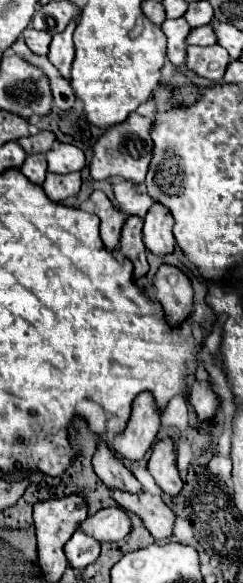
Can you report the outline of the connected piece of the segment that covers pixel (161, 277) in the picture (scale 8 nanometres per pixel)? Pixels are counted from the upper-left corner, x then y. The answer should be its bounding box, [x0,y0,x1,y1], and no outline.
[155,266,193,328]

